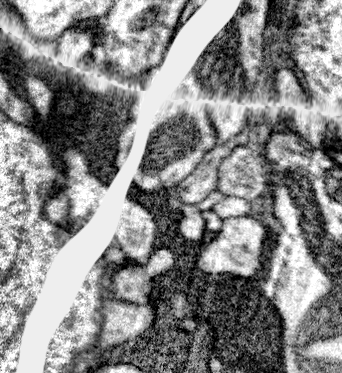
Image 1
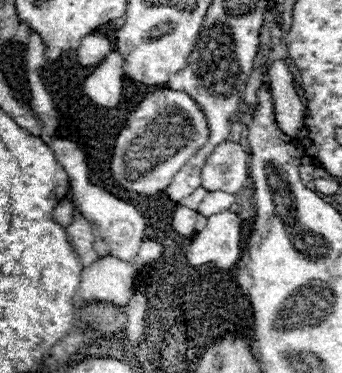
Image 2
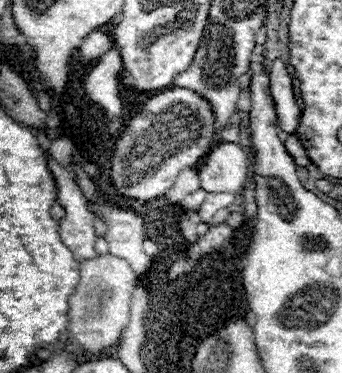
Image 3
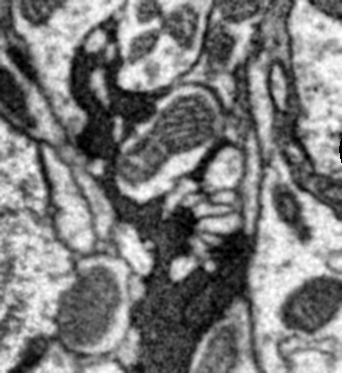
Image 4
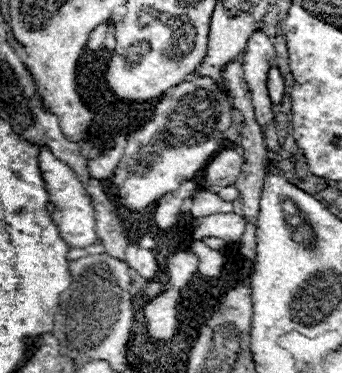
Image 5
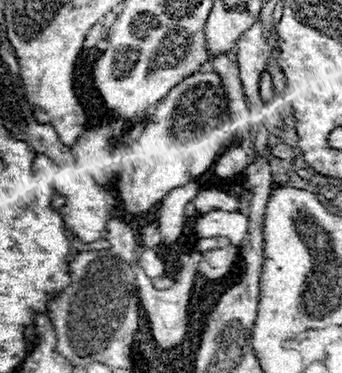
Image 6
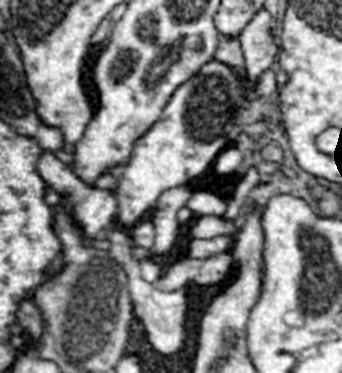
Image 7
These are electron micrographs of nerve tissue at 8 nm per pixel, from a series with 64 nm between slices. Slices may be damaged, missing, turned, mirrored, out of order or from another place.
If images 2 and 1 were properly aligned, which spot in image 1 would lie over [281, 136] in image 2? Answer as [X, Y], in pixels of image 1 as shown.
[303, 145]

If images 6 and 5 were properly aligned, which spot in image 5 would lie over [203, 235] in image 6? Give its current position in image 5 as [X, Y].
[198, 237]

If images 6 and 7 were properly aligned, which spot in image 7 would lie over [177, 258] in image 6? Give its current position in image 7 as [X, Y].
[172, 260]

